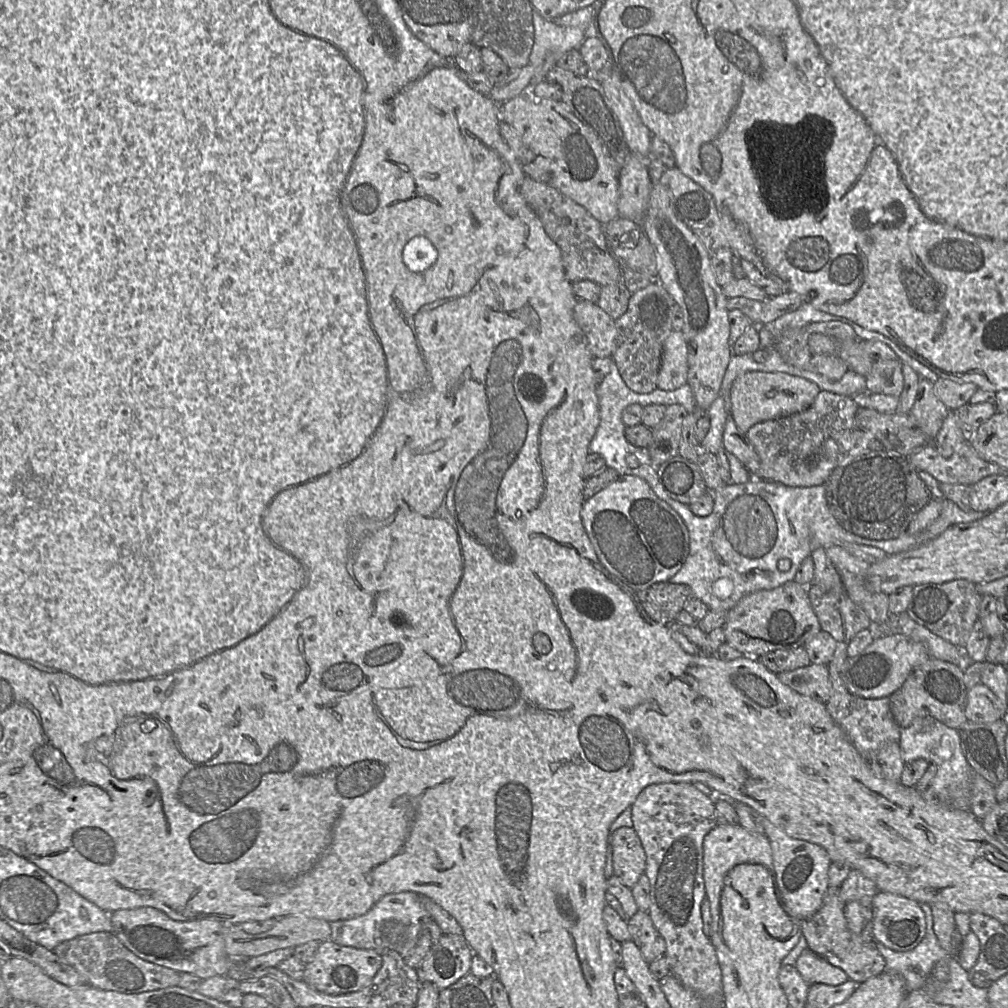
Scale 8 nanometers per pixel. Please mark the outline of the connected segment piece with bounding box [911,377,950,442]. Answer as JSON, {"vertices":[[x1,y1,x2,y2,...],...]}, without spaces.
{"vertices":[[920,377,911,415,931,442,937,436,949,412,950,410,936,396,934,383]]}

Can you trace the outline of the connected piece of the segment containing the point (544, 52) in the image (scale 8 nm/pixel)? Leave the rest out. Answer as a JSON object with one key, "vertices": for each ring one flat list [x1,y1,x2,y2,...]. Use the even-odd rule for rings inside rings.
{"vertices":[[533,12,534,45,530,63,535,69,531,86,545,81,548,71,569,50,579,49,585,32,577,27,567,27,549,21]]}

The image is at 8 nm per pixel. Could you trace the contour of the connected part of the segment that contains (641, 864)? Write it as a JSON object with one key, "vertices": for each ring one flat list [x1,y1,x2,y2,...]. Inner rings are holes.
{"vertices":[[632,827,618,828,610,838,613,875,632,888,644,874,646,854]]}

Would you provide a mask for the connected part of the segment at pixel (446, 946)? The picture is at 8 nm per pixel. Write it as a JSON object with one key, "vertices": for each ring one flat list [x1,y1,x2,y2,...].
{"vertices":[[442,934,416,969,421,983,431,983,439,991,470,973,474,953,462,934]]}

